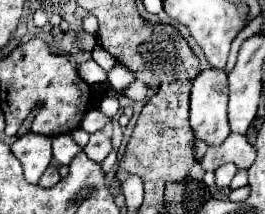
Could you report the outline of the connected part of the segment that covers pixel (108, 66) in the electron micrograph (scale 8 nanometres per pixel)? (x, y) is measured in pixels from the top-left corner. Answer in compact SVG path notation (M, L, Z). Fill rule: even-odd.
M96 44L94 46L94 52L92 52L92 58L106 70L106 72L110 72L118 62L116 62L116 58L110 54L110 52L106 52L100 44Z

